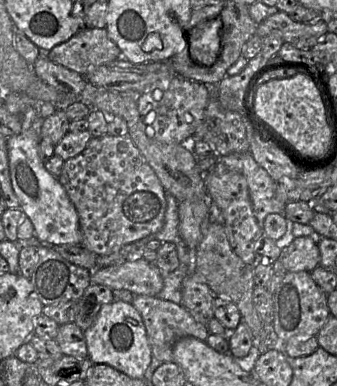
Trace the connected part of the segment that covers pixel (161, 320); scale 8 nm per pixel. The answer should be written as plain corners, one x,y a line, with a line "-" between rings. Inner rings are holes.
135,296
132,302
134,308
140,313
151,346
152,357
167,363
173,362
173,347
175,343
184,337
194,337
206,342
209,335
207,326
196,320
188,310
179,304
163,300
159,296

